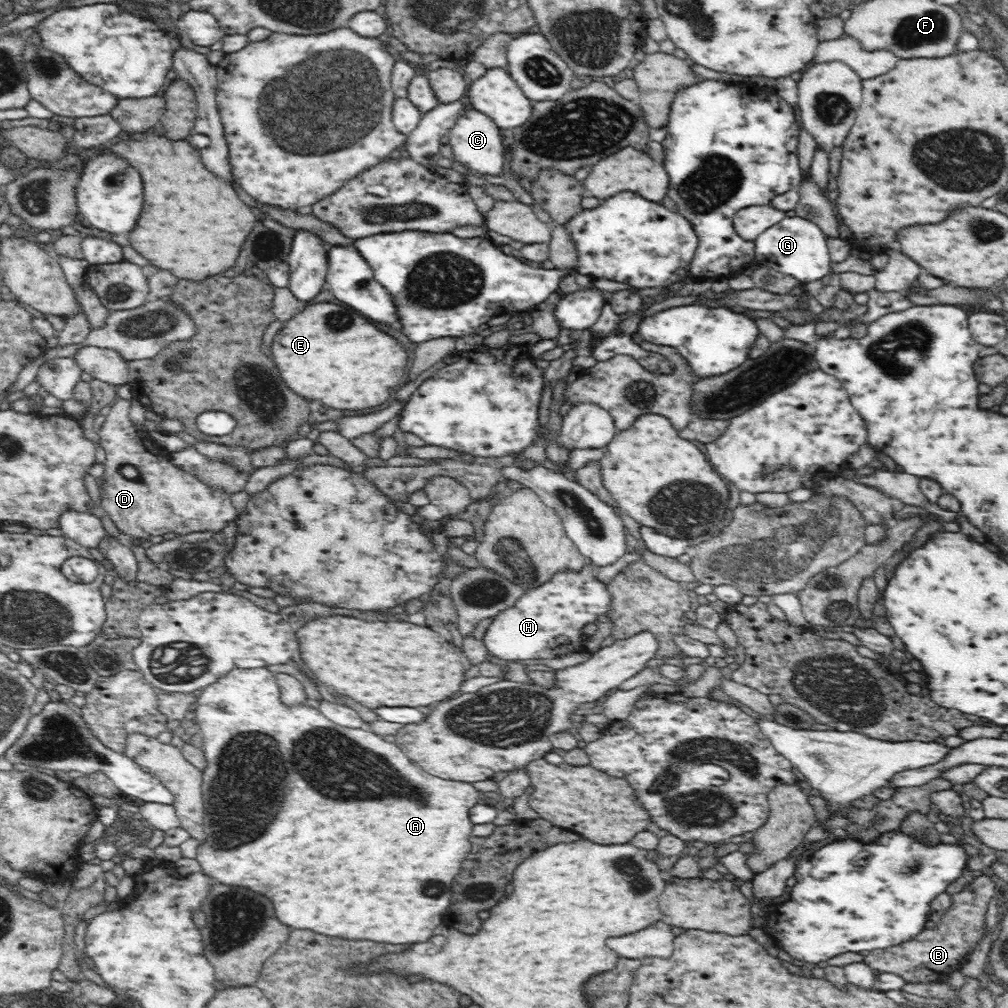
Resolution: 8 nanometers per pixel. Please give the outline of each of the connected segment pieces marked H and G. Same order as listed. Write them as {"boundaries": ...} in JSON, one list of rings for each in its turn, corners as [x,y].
{"boundaries":[[[[585,565],[582,570],[575,572],[558,570],[558,573],[547,584],[528,587],[514,606],[498,612],[493,617],[493,622],[482,640],[490,655],[506,661],[540,660],[540,658],[560,658],[568,652],[586,650],[588,637],[582,634],[582,628],[590,622],[598,621],[601,614],[607,614],[611,607],[611,594],[604,582],[598,580],[590,565]]],[[[798,215],[785,216],[778,224],[770,226],[756,237],[755,265],[790,275],[802,284],[818,280],[831,273],[826,239],[827,236],[817,224]]]]}

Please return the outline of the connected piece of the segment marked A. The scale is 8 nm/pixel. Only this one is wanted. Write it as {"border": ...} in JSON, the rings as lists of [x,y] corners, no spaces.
{"border":[[[267,667],[253,668],[253,669],[234,669],[230,673],[226,673],[224,677],[220,677],[216,682],[205,686],[202,689],[200,696],[197,698],[197,702],[194,705],[196,714],[195,728],[200,730],[202,735],[202,752],[206,757],[207,766],[203,772],[203,784],[201,785],[204,800],[205,818],[203,831],[206,833],[206,840],[204,844],[198,846],[196,860],[202,867],[202,873],[206,876],[212,877],[216,882],[224,884],[226,886],[241,886],[242,888],[250,888],[254,892],[260,892],[262,896],[270,898],[272,904],[274,904],[274,910],[276,910],[276,916],[282,924],[286,926],[292,926],[292,928],[298,928],[298,930],[314,930],[318,934],[328,935],[332,937],[344,938],[346,940],[370,940],[372,942],[382,942],[393,945],[411,945],[418,942],[426,942],[427,939],[432,936],[432,930],[438,925],[443,925],[443,915],[449,909],[454,908],[453,891],[450,890],[453,886],[454,876],[461,872],[462,861],[466,858],[466,854],[469,854],[472,850],[471,838],[472,838],[472,826],[470,810],[478,804],[480,800],[479,791],[466,782],[449,781],[446,779],[438,778],[427,774],[426,771],[419,767],[417,764],[412,764],[412,761],[408,762],[409,758],[400,750],[401,747],[386,740],[381,736],[370,732],[368,728],[362,728],[358,730],[352,730],[347,726],[340,726],[328,720],[319,709],[310,707],[304,704],[298,704],[296,706],[286,706],[280,698],[280,689],[276,680],[275,673],[271,672]]]}

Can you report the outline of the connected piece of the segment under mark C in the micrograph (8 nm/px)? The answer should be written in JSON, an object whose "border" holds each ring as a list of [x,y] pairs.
{"border":[[[468,107],[456,120],[454,126],[448,130],[449,144],[454,153],[454,159],[466,168],[498,177],[507,164],[504,159],[507,148],[502,145],[500,129],[499,126],[496,126],[493,118],[479,110]]]}

